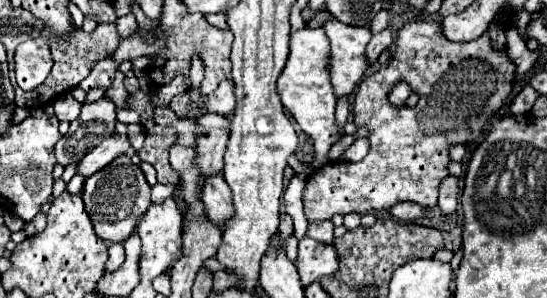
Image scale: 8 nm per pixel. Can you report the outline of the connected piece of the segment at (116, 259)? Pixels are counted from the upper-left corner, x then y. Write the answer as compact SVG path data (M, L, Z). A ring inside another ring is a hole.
M109 244L109 260L105 264L105 272L117 270L125 260L125 250L123 244Z

